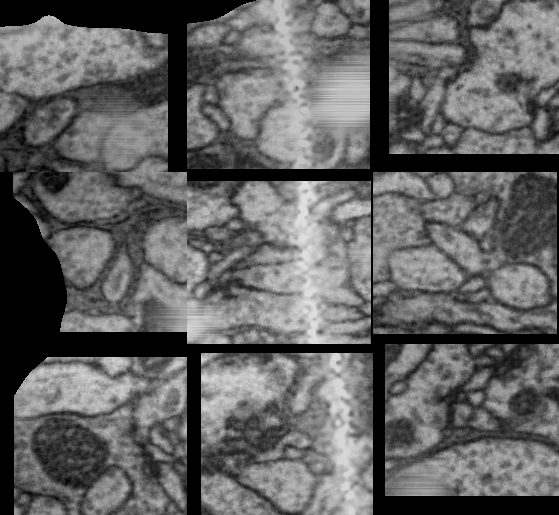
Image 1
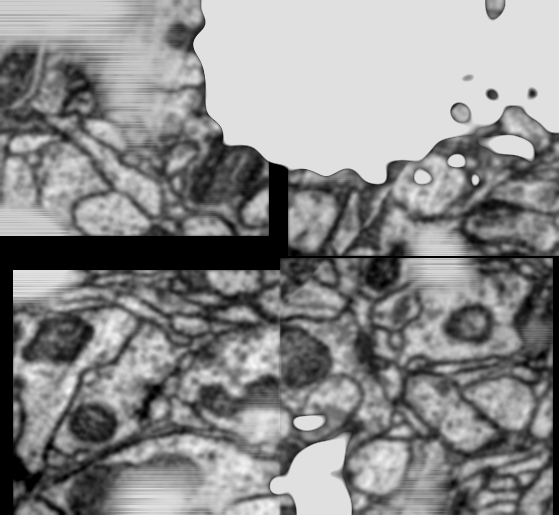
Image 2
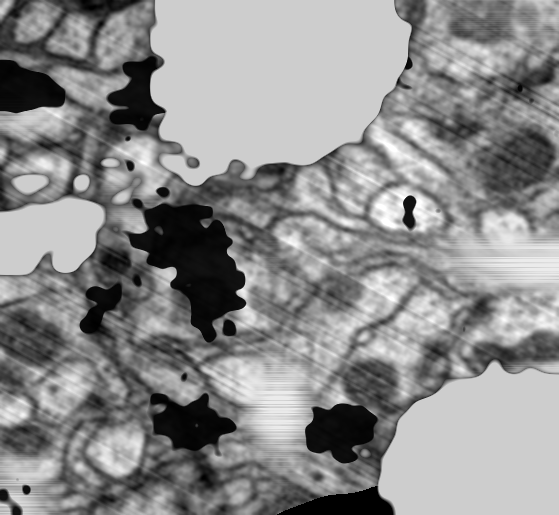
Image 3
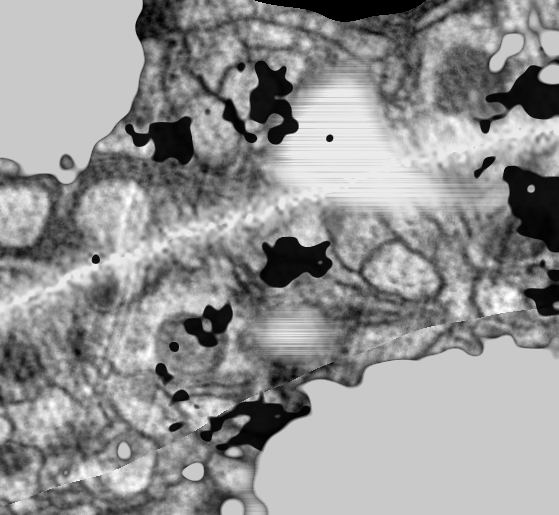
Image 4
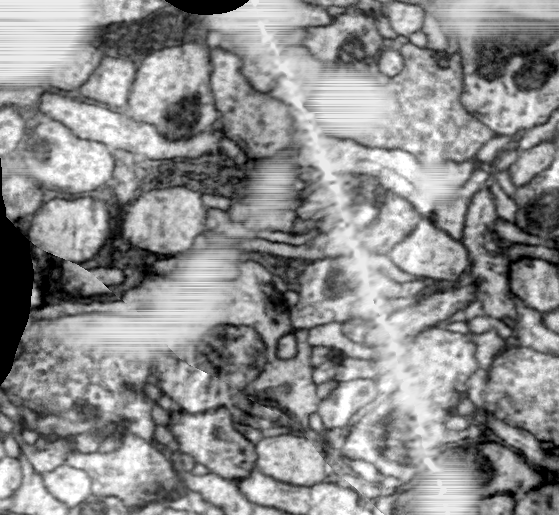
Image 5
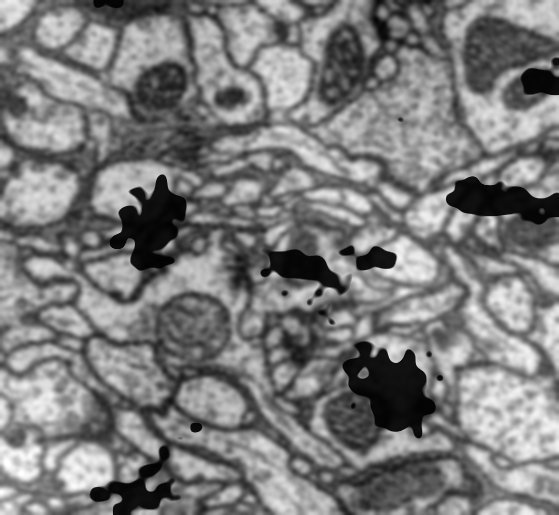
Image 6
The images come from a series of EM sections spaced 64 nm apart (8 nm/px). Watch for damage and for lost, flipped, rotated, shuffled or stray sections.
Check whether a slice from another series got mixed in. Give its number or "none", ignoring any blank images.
none

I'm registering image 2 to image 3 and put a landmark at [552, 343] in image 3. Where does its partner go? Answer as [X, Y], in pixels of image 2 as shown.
[278, 390]

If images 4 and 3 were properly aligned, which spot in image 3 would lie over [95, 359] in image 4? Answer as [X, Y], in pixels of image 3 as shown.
[111, 331]

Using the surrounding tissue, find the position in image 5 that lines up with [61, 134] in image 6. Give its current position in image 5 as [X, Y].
[85, 174]

